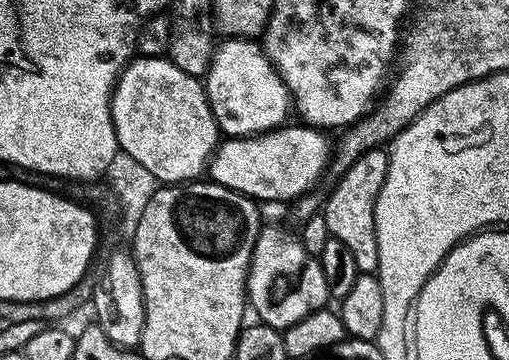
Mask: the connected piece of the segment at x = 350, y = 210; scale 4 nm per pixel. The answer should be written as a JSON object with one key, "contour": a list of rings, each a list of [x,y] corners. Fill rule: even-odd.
{"contour":[[[373,148],[349,168],[341,173],[338,184],[338,197],[325,201],[324,215],[329,235],[335,240],[344,242],[348,250],[352,250],[352,258],[356,258],[356,266],[363,273],[370,274],[378,266],[378,247],[374,237],[374,207],[378,191],[384,186],[384,178],[388,174],[389,155],[382,148]]]}

